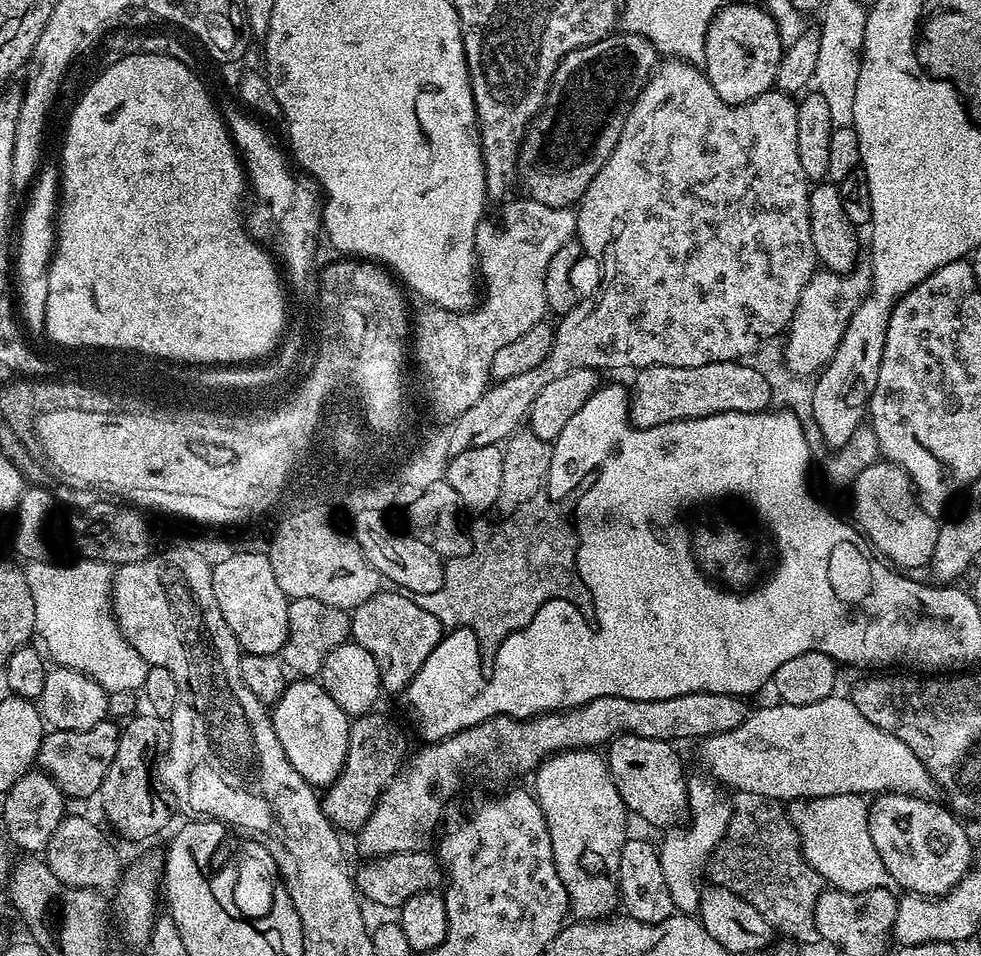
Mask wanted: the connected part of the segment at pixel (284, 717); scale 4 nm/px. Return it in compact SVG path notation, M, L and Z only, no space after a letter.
M312 678L293 679L282 698L271 705L270 715L274 734L278 734L278 742L282 742L290 766L317 790L334 784L346 760L350 717L334 698L330 698L323 684Z

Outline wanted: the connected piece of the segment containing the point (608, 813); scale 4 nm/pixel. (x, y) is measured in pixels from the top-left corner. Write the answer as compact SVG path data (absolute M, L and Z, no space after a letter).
M569 748L567 752L557 752L555 756L540 761L540 767L534 772L534 795L542 806L542 814L550 830L554 866L558 870L558 878L562 878L562 886L566 886L571 915L580 922L611 917L621 907L618 866L622 858L622 846L626 839L624 831L628 828L630 813L608 773L607 759L598 753L599 751L591 748Z

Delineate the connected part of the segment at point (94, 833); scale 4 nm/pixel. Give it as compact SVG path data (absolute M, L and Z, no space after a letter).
M65 815L58 830L54 830L54 838L50 838L46 859L50 870L67 888L95 888L107 893L120 883L122 867L115 846L94 821L84 816Z

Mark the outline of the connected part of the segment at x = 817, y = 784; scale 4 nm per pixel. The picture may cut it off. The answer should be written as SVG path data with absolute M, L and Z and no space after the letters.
M833 694L827 696L822 702L810 702L810 706L794 706L783 702L775 702L769 708L760 708L749 711L748 717L742 722L742 726L738 726L734 730L726 730L722 734L714 734L713 736L705 736L699 741L700 756L706 763L712 764L710 769L711 775L725 789L735 790L738 792L749 792L750 794L762 794L771 800L779 800L781 802L799 802L801 800L817 800L818 798L826 798L827 796L837 796L838 794L858 794L867 797L868 792L871 794L883 794L885 792L903 792L907 796L921 796L924 800L932 800L941 795L940 788L936 784L936 779L930 774L930 770L926 770L926 766L918 758L918 754L914 754L914 750L910 750L910 746L906 746L906 742L902 742L902 738L898 738L894 733L887 732L881 728L876 728L874 722L870 722L870 718L866 718L862 714L862 710L858 710L856 703L847 695Z

